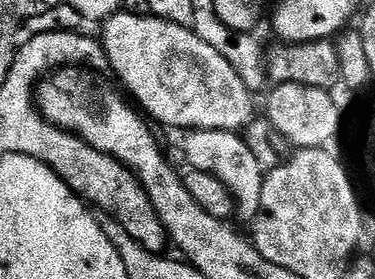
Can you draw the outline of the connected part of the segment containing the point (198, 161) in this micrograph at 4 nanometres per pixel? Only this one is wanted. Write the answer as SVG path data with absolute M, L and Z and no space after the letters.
M190 130L185 133L186 141L182 144L182 152L186 155L190 168L201 168L203 172L210 172L232 194L237 219L253 222L258 219L262 210L262 181L264 173L260 162L248 150L245 139L237 132L224 130Z

